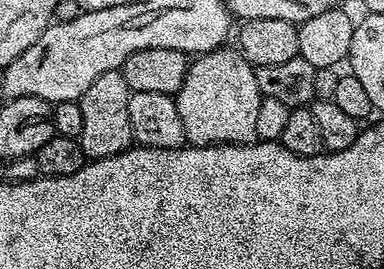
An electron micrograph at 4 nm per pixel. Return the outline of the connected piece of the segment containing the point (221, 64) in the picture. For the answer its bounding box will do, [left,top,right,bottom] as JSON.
[174,48,260,145]

